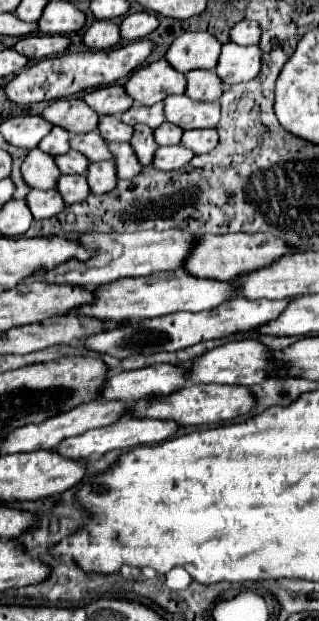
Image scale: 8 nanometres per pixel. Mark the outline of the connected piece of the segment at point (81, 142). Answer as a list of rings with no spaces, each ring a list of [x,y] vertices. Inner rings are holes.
[[[90,131],[90,133],[72,133],[70,135],[70,147],[74,151],[80,151],[82,155],[86,155],[90,161],[106,161],[112,159],[112,151],[108,149],[108,143],[102,139],[102,135],[98,131]]]

